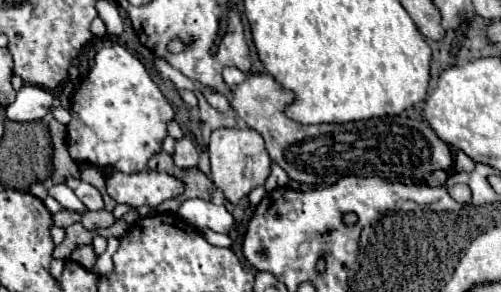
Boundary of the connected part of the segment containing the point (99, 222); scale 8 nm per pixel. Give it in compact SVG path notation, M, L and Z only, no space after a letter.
M100 209L100 211L86 211L86 213L82 213L81 215L80 222L88 230L107 228L116 221L113 214L104 211L104 209Z

